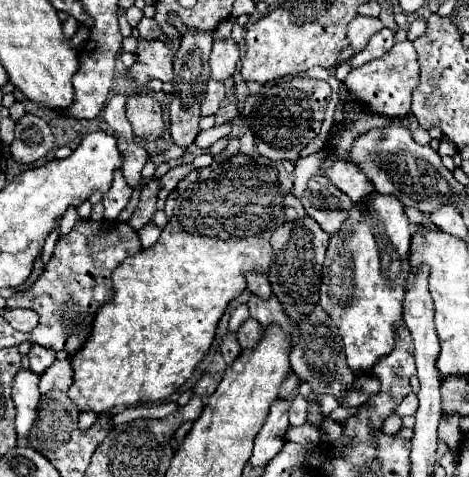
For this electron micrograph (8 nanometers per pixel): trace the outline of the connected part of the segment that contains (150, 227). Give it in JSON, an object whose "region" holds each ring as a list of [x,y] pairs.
{"region":[[[149,220],[149,222],[147,222],[147,224],[145,224],[137,234],[139,234],[143,246],[153,246],[153,244],[159,240],[161,230],[159,230],[159,226],[157,226],[153,220]]]}

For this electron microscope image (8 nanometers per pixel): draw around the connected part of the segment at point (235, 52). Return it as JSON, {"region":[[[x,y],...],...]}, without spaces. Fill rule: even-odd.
{"region":[[[233,38],[215,40],[209,56],[211,78],[217,82],[225,82],[227,78],[231,78],[237,70],[237,60],[239,60],[239,46],[233,42]]]}

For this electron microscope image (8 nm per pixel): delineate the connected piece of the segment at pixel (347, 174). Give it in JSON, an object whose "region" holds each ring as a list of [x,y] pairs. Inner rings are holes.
{"region":[[[333,164],[331,170],[325,172],[325,176],[329,176],[333,184],[353,202],[359,202],[373,192],[373,182],[359,168],[359,164]]]}

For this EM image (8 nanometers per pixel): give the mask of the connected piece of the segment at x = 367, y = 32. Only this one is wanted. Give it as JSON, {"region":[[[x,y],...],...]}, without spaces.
{"region":[[[357,16],[351,24],[349,24],[349,30],[347,30],[347,38],[349,38],[349,46],[353,48],[353,54],[361,52],[369,38],[379,32],[383,28],[383,22],[379,18],[363,18],[363,16]]]}

